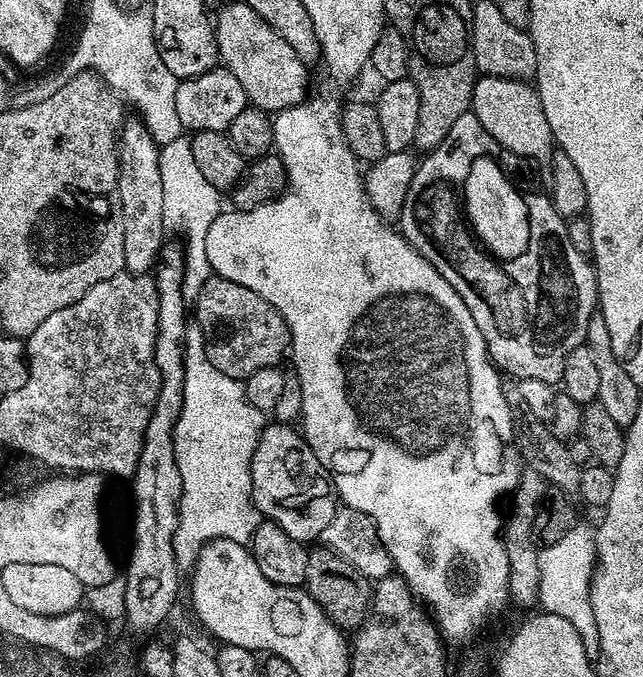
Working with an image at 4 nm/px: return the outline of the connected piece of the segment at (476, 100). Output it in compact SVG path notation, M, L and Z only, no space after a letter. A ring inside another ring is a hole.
M481 75L472 91L470 111L478 118L478 122L482 122L486 134L490 134L490 138L494 138L505 153L513 152L536 164L536 172L544 186L552 185L552 131L550 122L546 122L546 110L542 110L542 98L529 81Z

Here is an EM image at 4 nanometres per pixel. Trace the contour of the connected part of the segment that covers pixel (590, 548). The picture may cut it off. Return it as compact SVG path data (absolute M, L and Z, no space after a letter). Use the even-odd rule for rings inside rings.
M577 522L574 527L558 542L539 549L538 570L540 571L540 594L538 604L543 611L558 614L558 618L566 618L584 643L584 649L589 658L594 658L598 650L598 630L594 622L594 612L590 610L588 591L592 585L594 571L594 532L587 528L584 522Z

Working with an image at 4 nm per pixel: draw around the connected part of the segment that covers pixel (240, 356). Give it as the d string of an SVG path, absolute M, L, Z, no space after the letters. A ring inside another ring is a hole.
M214 274L206 286L202 286L194 308L194 320L202 330L206 358L210 358L222 374L230 374L230 378L243 382L254 370L275 368L283 356L285 359L290 348L288 327L282 314L274 310L262 294L254 294L254 290L246 290L246 286L238 286L238 282Z

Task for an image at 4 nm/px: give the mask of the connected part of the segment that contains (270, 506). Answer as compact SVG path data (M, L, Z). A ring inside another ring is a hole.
M269 423L263 434L260 436L260 444L254 450L252 459L252 498L256 502L256 508L260 511L261 517L275 522L290 534L290 538L301 542L309 542L315 538L323 537L326 526L334 518L338 507L336 488L332 485L332 477L318 462L314 450L304 441L303 435L284 424Z

